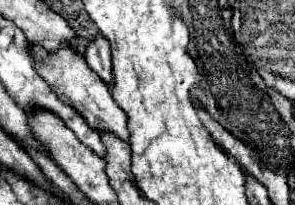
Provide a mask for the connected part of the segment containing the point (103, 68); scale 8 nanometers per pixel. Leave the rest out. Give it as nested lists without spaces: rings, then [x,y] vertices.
[[[98,37],[92,41],[86,49],[86,61],[88,65],[102,77],[102,81],[112,83],[112,63],[110,63],[110,45],[104,41],[104,37]]]

